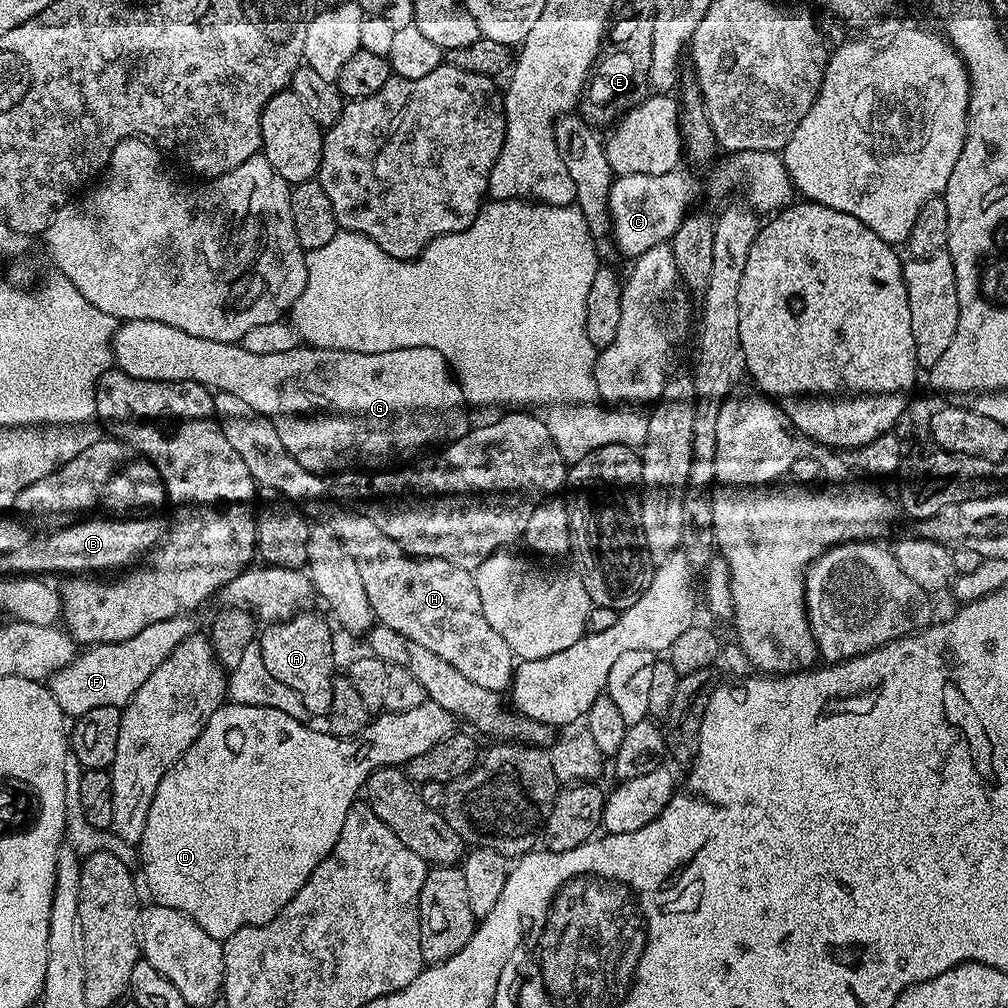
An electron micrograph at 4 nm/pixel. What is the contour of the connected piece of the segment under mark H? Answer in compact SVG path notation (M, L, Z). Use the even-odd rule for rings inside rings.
M352 510L344 511L348 512L334 513L329 520L326 520L326 524L342 544L346 546L350 558L354 558L354 562L358 562L358 574L362 577L362 586L366 586L366 598L370 598L370 606L374 610L377 621L390 626L390 630L398 630L398 634L406 634L406 638L412 639L413 642L419 642L421 646L426 646L426 650L431 650L434 654L438 654L438 658L446 658L446 662L450 662L450 666L462 670L462 674L466 674L466 678L470 678L470 682L474 682L478 686L486 686L486 690L490 690L491 692L503 693L512 683L514 657L510 646L506 646L506 642L502 642L502 634L498 634L498 630L494 630L494 626L490 626L490 622L486 622L486 614L482 614L482 602L478 598L478 586L476 585L475 575L467 568L454 566L454 562L446 562L438 558L426 560L410 556L403 548L398 546L398 542L394 542L394 538L382 534L382 530L378 530L378 526L374 526L374 522L369 516L357 514Z

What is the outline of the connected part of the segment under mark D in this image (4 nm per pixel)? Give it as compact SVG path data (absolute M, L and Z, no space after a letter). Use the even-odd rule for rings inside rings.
M225 702L206 722L202 734L176 765L162 778L158 786L158 794L154 794L154 802L150 802L150 814L146 818L146 830L138 845L138 860L144 863L144 876L148 879L148 888L152 891L151 899L158 904L165 904L182 914L186 914L206 934L215 940L225 941L243 928L257 928L260 924L269 924L306 886L310 874L314 874L317 866L328 857L330 850L338 842L342 826L346 822L346 814L352 805L357 803L367 774L362 774L364 752L356 752L356 738L349 738L344 744L332 744L332 733L327 730L319 732L311 728L311 723L290 718L282 710L274 710L266 706L246 706Z

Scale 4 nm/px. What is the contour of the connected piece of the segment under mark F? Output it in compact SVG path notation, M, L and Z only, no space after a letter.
M185 614L154 622L146 630L138 630L134 638L126 642L97 644L77 655L70 666L58 670L50 677L50 687L65 717L79 718L98 706L114 706L123 709L142 690L142 686L158 666L170 658L170 654L187 636L197 631L191 615Z

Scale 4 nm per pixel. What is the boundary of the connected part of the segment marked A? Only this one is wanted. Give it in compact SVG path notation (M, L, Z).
M305 610L298 616L292 616L283 622L271 623L259 633L258 643L262 649L262 662L266 662L266 670L278 678L278 682L290 686L298 698L302 698L302 706L313 717L327 717L332 710L334 698L334 677L337 675L336 656L332 653L333 625L315 616L312 610Z

